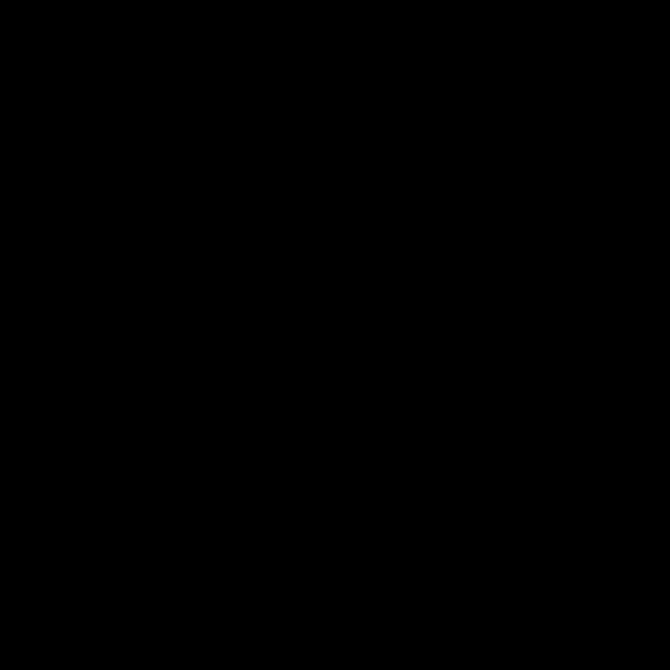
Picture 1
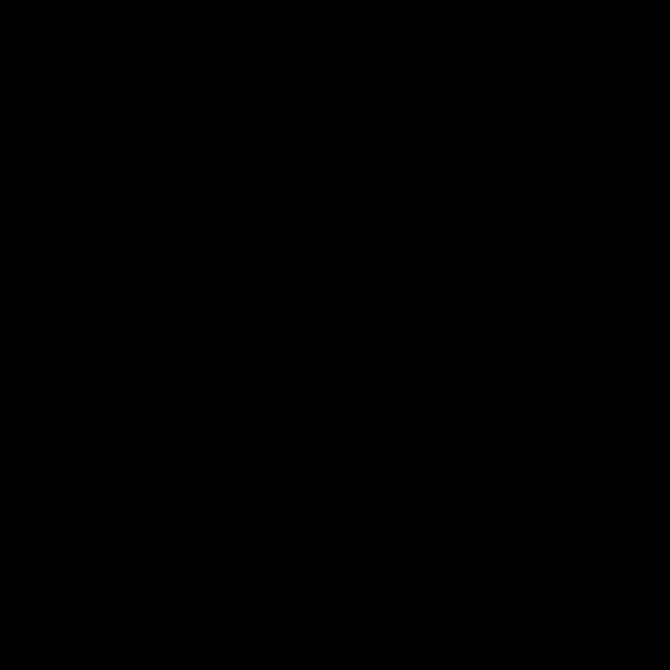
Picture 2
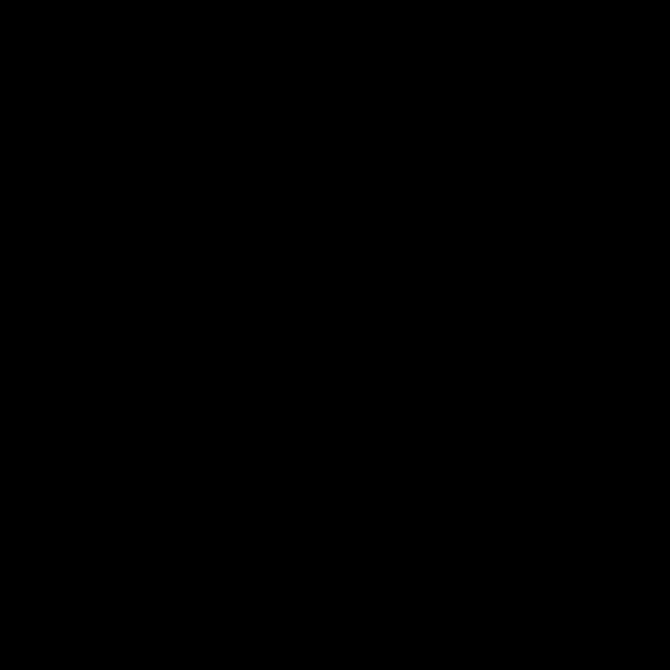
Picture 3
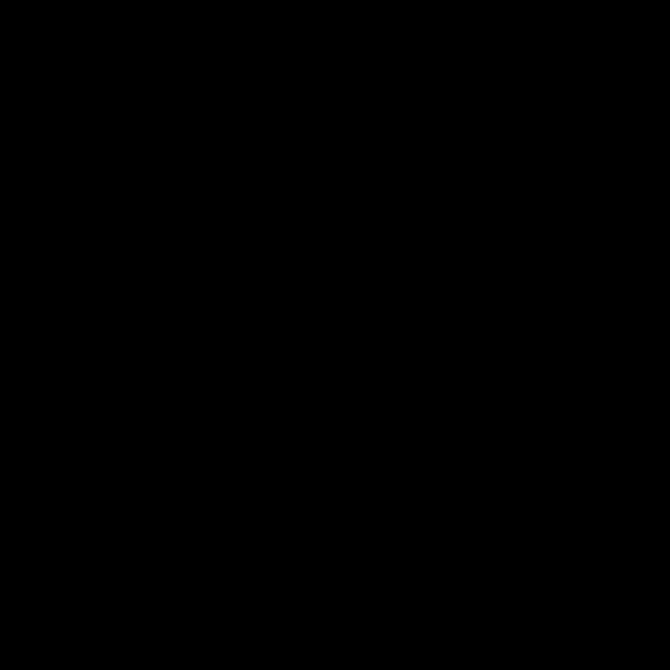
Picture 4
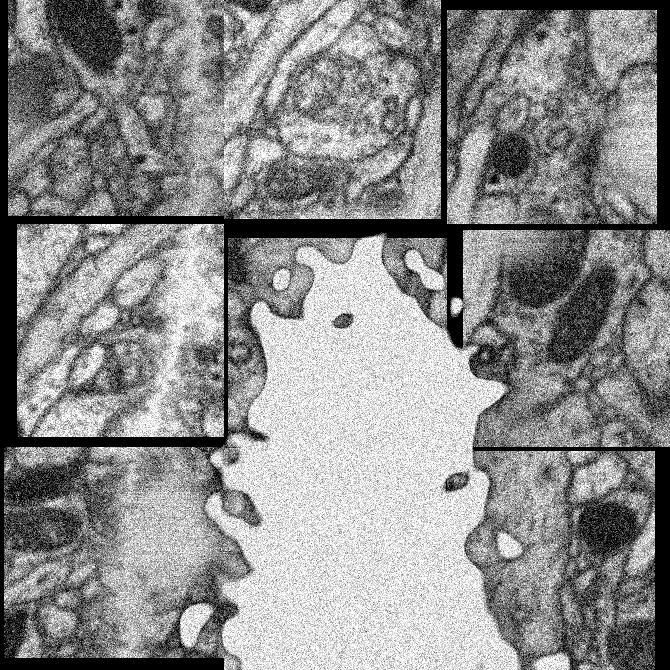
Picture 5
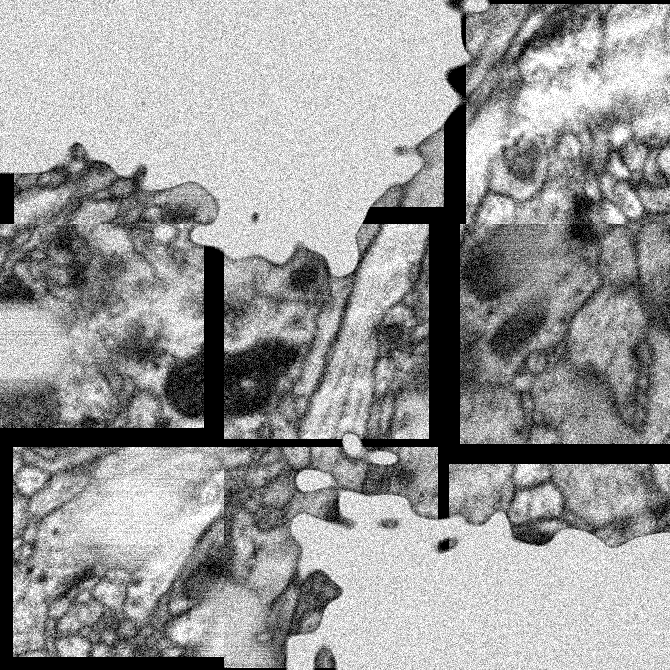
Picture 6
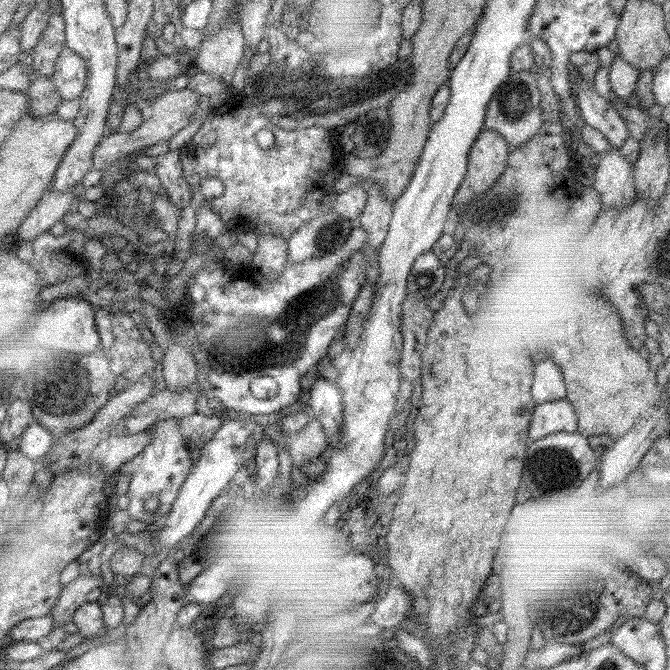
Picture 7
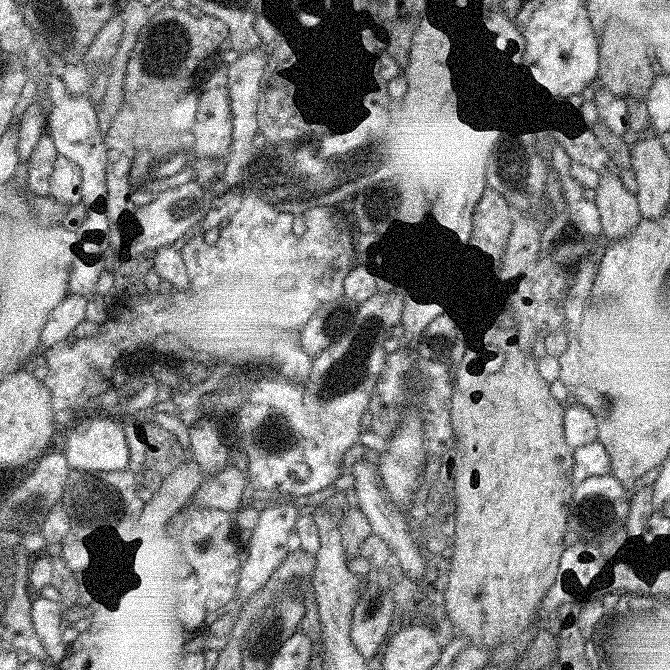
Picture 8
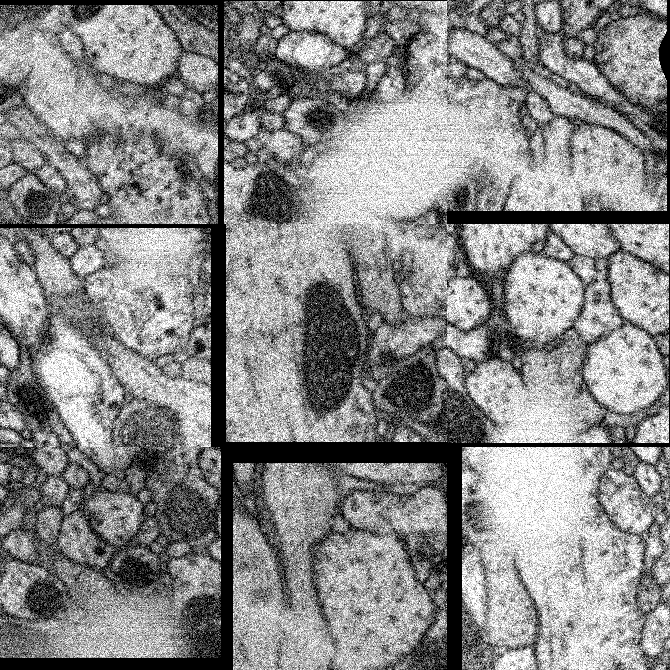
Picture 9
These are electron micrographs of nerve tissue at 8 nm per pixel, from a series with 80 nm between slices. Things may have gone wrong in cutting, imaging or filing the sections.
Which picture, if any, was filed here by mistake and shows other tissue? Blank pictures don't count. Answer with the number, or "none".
9

